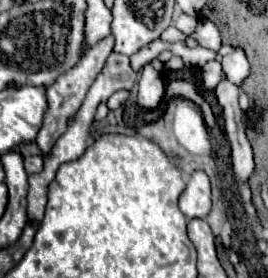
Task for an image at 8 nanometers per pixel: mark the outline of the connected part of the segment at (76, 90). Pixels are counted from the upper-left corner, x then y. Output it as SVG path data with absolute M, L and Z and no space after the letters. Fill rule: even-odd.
M109 34L105 40L99 40L95 46L85 48L81 60L67 74L63 74L61 78L57 78L55 84L51 84L47 88L49 110L47 110L47 116L45 116L45 124L43 124L43 128L41 128L39 136L37 136L37 146L39 146L39 150L41 150L43 156L47 156L51 152L53 144L57 142L57 138L67 130L71 116L75 116L75 112L83 104L83 98L85 98L87 90L91 88L91 84L97 78L97 74L103 70L103 66L105 66L105 62L107 62L107 58L109 58L111 52L113 52L113 34Z

